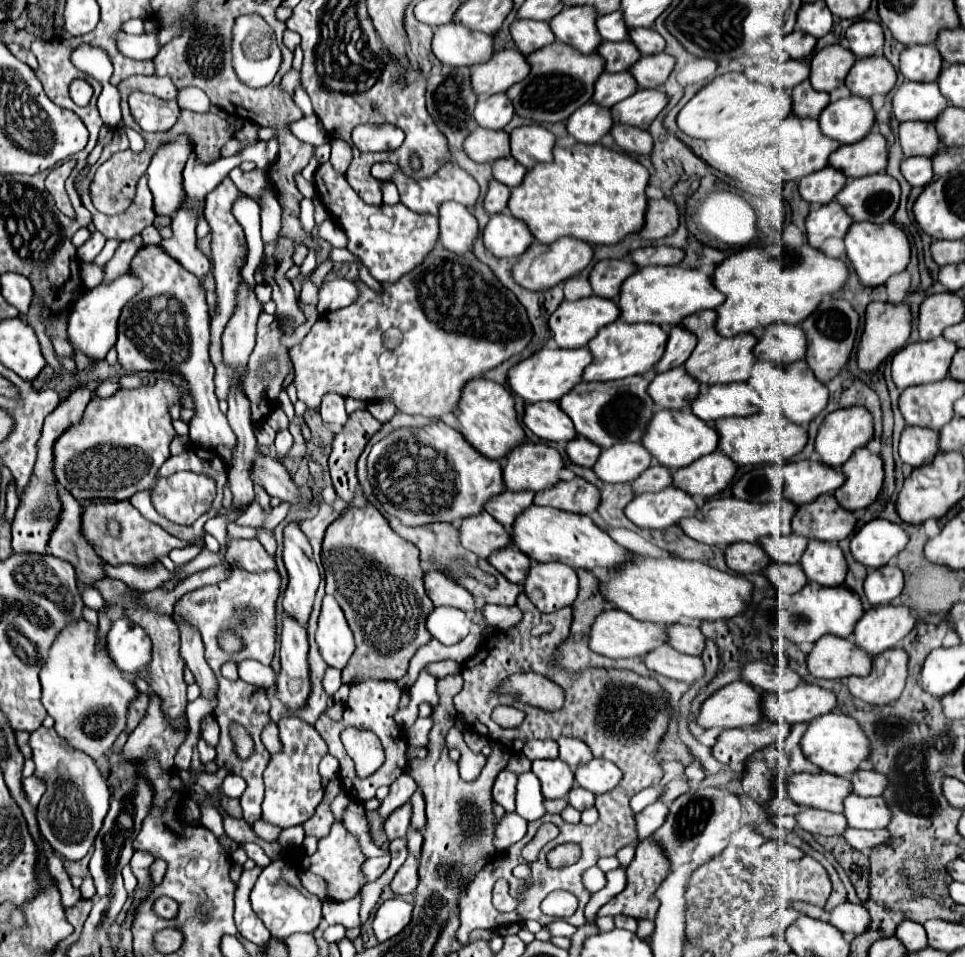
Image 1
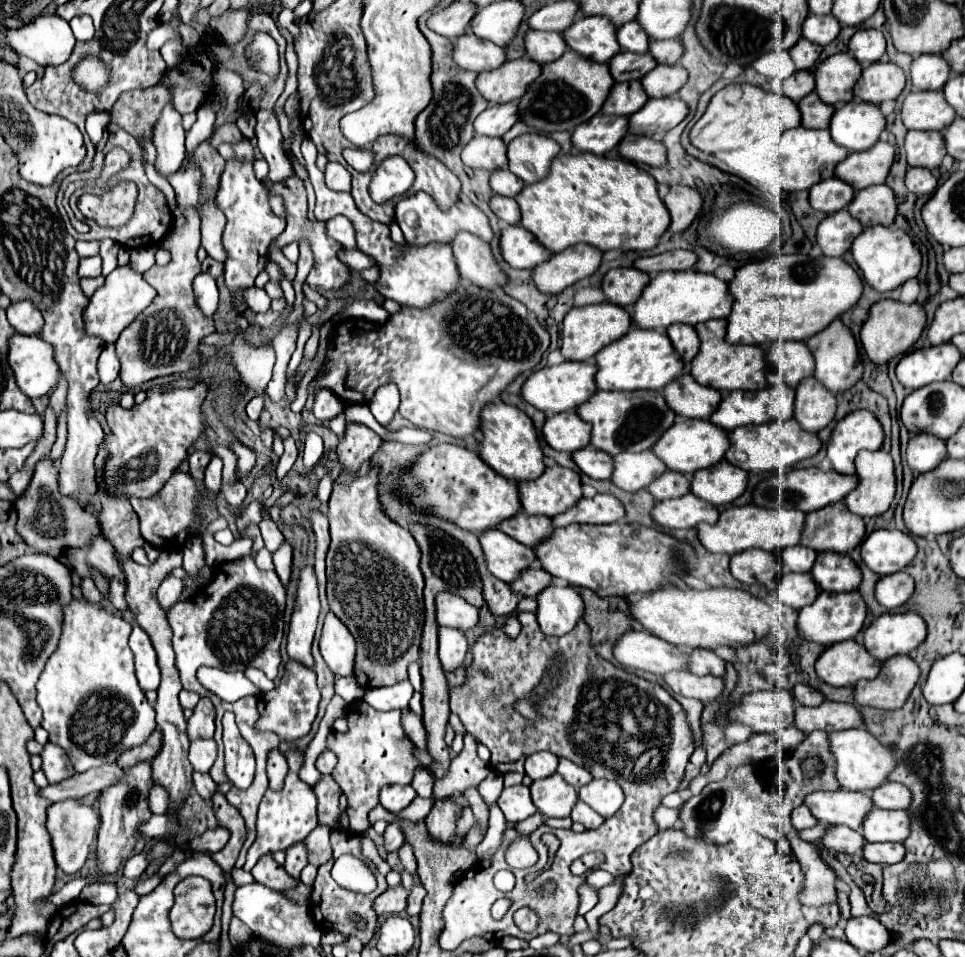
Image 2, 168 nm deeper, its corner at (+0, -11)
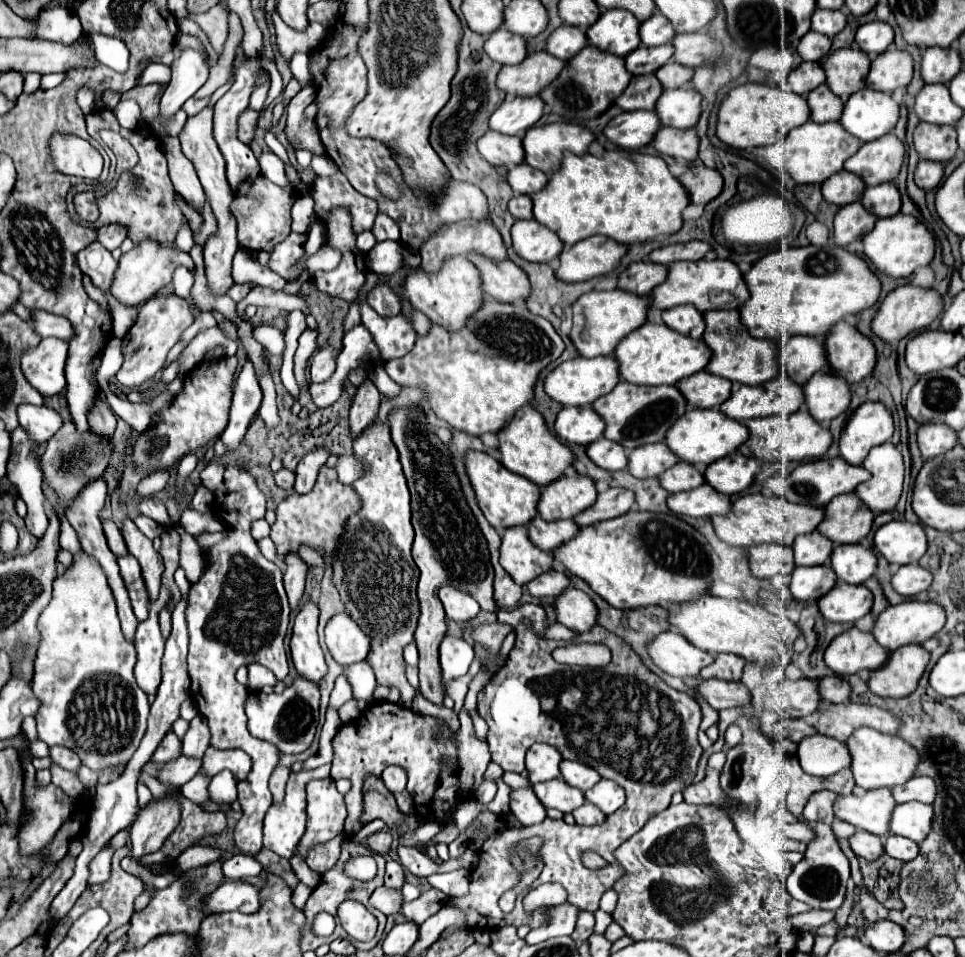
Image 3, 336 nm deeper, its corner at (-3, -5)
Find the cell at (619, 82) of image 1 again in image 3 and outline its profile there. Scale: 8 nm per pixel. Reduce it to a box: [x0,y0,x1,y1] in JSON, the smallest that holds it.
[615,74,663,110]

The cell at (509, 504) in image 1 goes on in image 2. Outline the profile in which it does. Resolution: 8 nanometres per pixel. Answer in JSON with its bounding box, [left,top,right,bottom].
[498,514,554,548]

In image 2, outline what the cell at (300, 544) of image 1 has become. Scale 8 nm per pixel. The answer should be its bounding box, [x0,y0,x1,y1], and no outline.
[288,566,320,668]

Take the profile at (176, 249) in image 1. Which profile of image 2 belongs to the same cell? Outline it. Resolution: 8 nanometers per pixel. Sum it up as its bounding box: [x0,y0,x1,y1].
[194,274,218,318]

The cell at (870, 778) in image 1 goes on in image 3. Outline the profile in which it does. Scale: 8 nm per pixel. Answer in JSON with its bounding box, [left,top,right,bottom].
[891,776,937,804]

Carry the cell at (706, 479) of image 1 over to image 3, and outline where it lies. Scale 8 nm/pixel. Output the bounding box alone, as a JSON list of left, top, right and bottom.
[703,452,761,494]

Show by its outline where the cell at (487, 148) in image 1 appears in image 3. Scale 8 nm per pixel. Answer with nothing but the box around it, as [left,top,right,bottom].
[477,130,523,168]

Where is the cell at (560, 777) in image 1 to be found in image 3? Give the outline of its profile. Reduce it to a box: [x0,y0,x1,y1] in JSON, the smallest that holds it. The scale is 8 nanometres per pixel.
[533,776,585,814]

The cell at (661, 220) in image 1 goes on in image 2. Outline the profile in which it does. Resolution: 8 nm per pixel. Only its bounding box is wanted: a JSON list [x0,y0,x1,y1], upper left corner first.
[664,186,704,234]

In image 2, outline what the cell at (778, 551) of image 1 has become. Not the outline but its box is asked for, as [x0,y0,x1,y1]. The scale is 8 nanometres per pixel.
[780,546,814,572]

